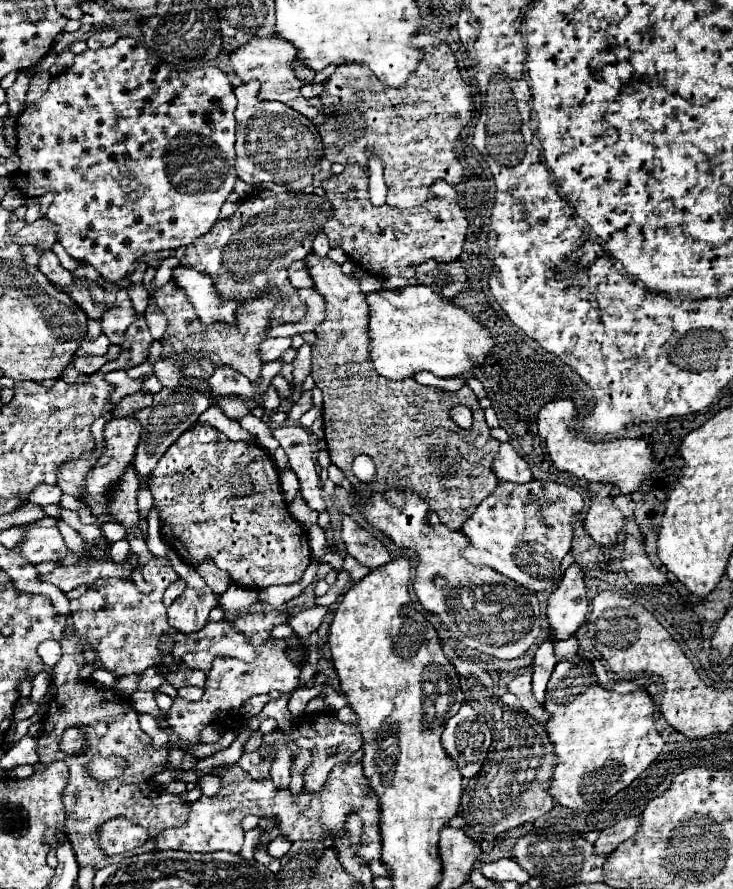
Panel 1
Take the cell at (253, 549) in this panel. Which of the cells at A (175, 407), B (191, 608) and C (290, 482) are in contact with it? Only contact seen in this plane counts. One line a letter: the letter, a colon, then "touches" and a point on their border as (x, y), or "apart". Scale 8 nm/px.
A: touches (169, 446)
B: touches (184, 561)
C: touches (280, 488)

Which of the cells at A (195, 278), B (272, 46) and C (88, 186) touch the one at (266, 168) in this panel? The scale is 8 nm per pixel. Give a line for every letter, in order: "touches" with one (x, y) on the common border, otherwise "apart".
A: apart
B: touches (276, 100)
C: touches (234, 131)

